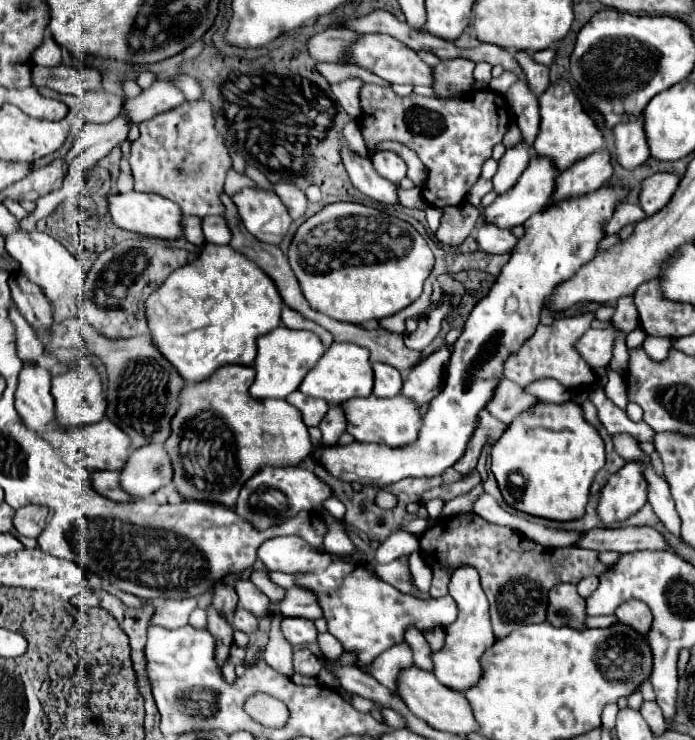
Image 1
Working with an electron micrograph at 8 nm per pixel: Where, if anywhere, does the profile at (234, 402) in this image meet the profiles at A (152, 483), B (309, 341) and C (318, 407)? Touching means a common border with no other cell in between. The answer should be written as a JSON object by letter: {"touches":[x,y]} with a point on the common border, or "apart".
{"A":{"touches":[171,464]},"B":{"touches":[256,397]},"C":{"touches":[299,411]}}

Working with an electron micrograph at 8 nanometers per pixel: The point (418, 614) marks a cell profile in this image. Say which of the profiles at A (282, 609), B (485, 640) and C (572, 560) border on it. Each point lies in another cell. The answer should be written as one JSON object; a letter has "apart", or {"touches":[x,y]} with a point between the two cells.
{"A":{"touches":[313,595]},"B":{"touches":[457,610]},"C":{"touches":[439,597]}}

